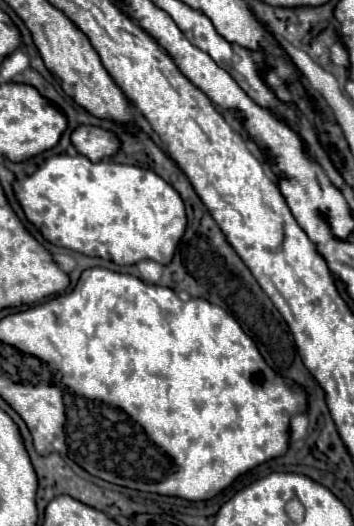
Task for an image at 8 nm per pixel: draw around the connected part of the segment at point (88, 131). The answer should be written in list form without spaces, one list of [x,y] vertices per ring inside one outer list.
[[[93,125],[77,127],[71,135],[71,141],[81,155],[87,155],[87,159],[95,161],[111,159],[121,149],[121,141],[115,133]]]

